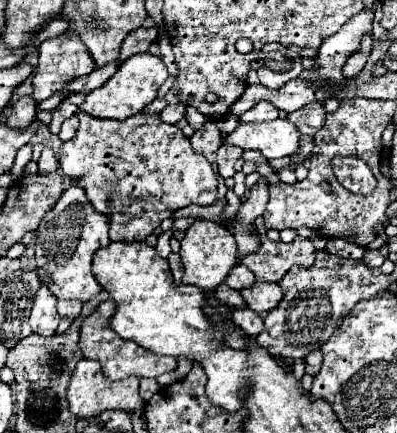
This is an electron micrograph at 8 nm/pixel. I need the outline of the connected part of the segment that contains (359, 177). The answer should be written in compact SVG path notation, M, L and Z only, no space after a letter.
M336 157L336 179L352 193L368 195L376 187L376 177L372 175L370 167L356 157Z

